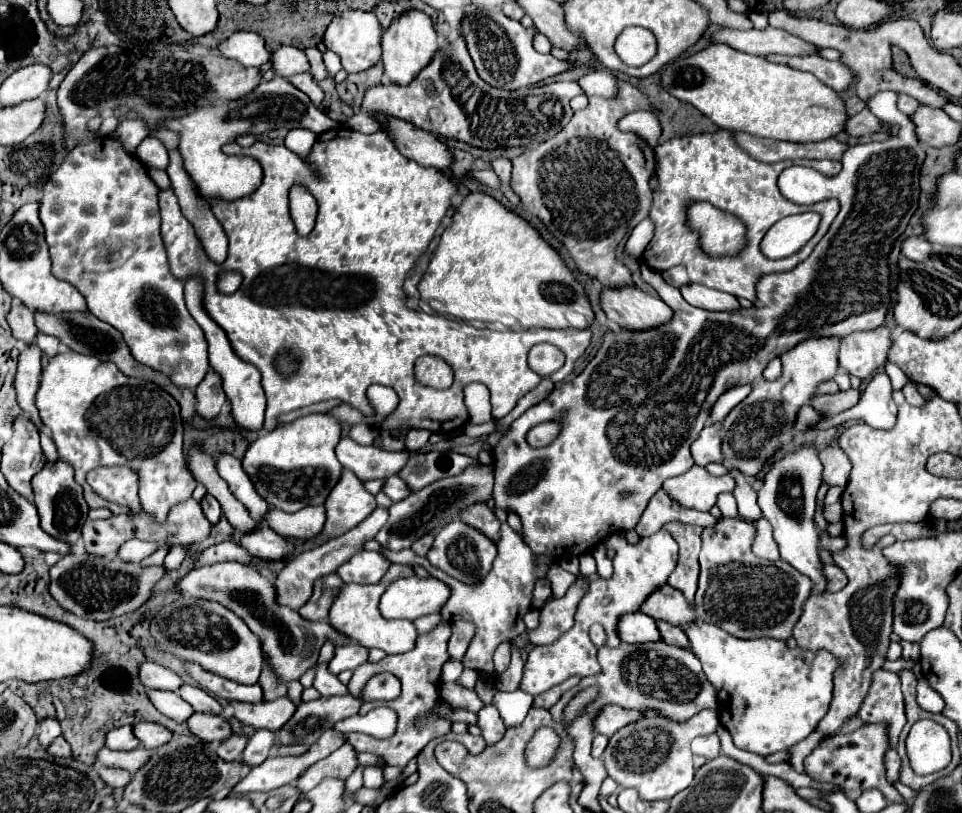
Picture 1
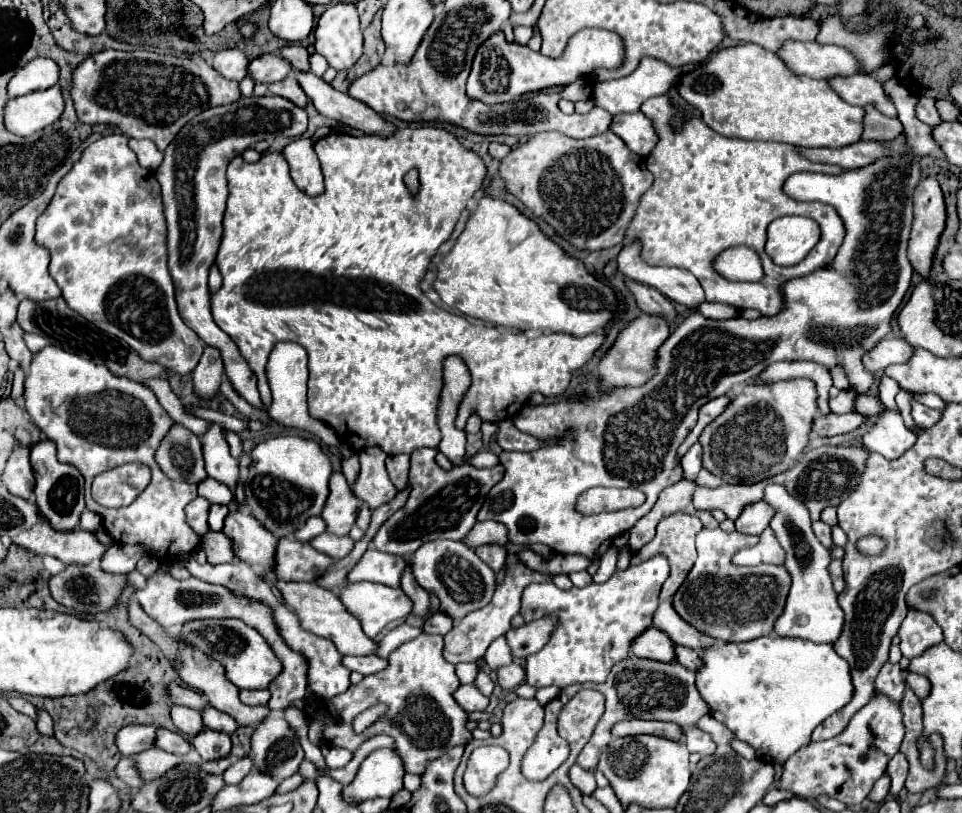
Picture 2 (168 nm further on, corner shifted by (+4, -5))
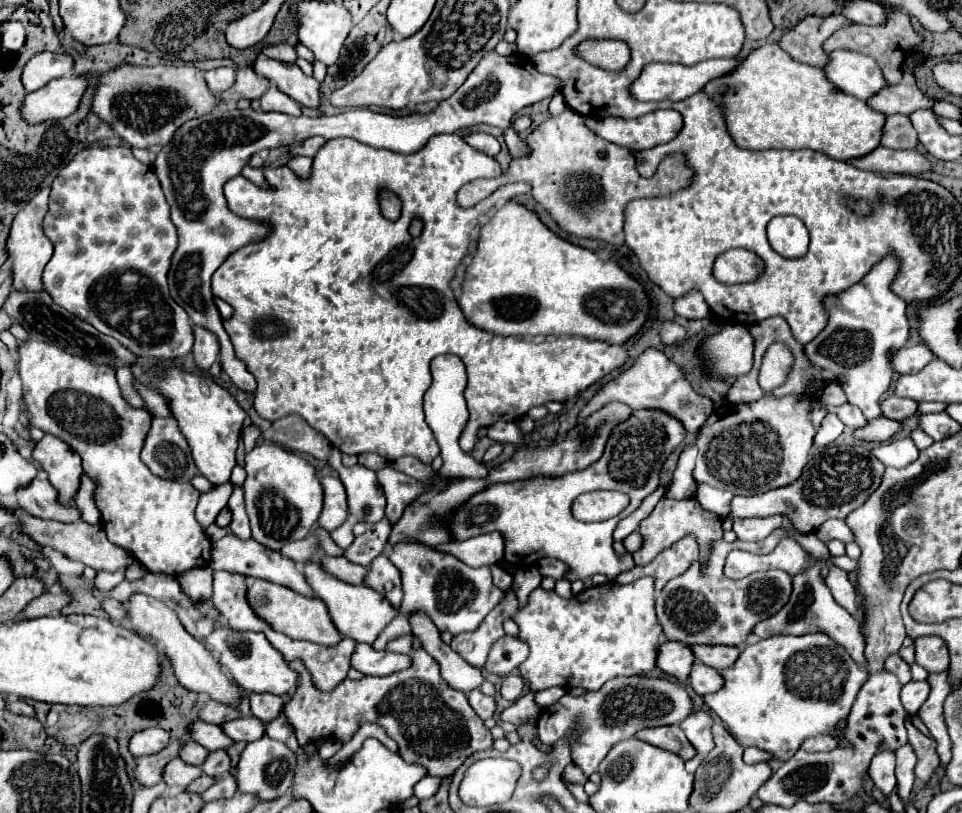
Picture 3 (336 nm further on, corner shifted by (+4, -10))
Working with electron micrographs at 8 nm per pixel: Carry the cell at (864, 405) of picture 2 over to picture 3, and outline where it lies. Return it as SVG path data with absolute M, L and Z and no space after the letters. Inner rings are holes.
M888 397L880 403L882 407L882 415L888 417L888 419L894 419L894 421L902 421L904 417L910 417L916 413L916 407L918 403L912 401L912 399L902 399L902 397Z

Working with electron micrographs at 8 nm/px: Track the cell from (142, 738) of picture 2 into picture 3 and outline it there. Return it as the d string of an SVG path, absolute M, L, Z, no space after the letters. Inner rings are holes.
M144 729L138 731L136 735L132 735L128 749L132 751L134 757L142 757L142 755L154 755L158 751L162 751L170 741L168 731L164 729Z

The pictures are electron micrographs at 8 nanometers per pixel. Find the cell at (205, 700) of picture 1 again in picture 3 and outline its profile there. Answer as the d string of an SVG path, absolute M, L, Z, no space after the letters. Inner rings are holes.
M240 715L240 719L232 719L228 723L222 723L220 727L226 731L226 735L232 741L250 743L250 741L256 741L256 739L260 739L264 735L264 725L256 717L242 717Z

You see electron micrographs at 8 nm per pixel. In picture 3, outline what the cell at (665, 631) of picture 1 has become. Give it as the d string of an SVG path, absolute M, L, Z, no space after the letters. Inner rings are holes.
M696 661L692 665L690 677L688 677L688 685L698 693L698 695L706 695L706 693L714 693L722 687L722 677L716 669Z

